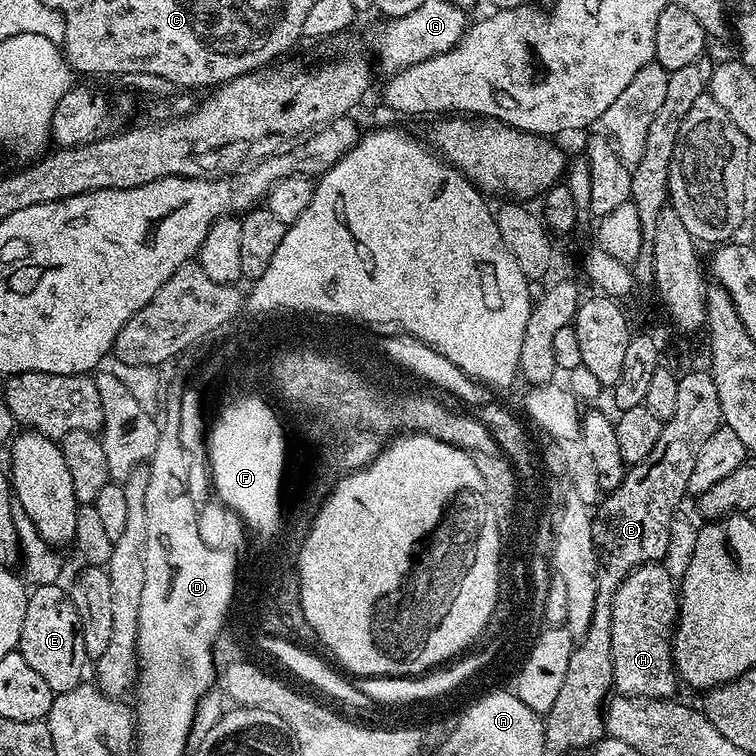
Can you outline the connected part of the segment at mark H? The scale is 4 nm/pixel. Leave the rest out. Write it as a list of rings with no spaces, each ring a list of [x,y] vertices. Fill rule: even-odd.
[[[660,562],[638,566],[618,586],[612,595],[612,682],[621,696],[634,696],[645,700],[672,698],[676,693],[678,673],[672,658],[674,633],[678,619],[678,584]]]

